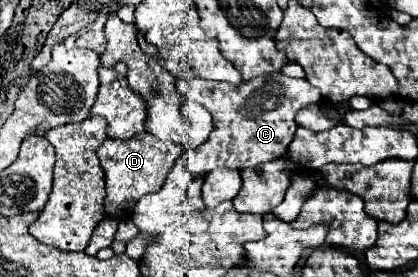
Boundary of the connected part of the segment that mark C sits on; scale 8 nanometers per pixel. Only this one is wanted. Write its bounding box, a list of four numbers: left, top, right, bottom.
[179,73,321,175]

